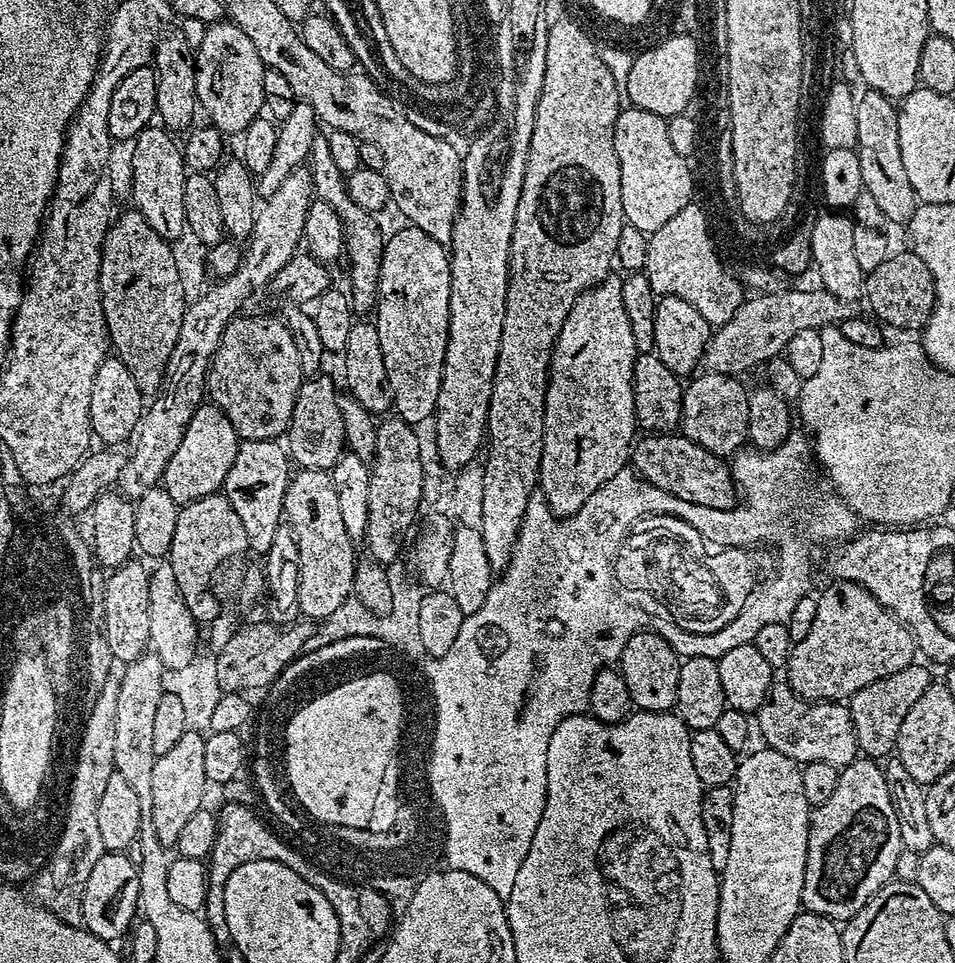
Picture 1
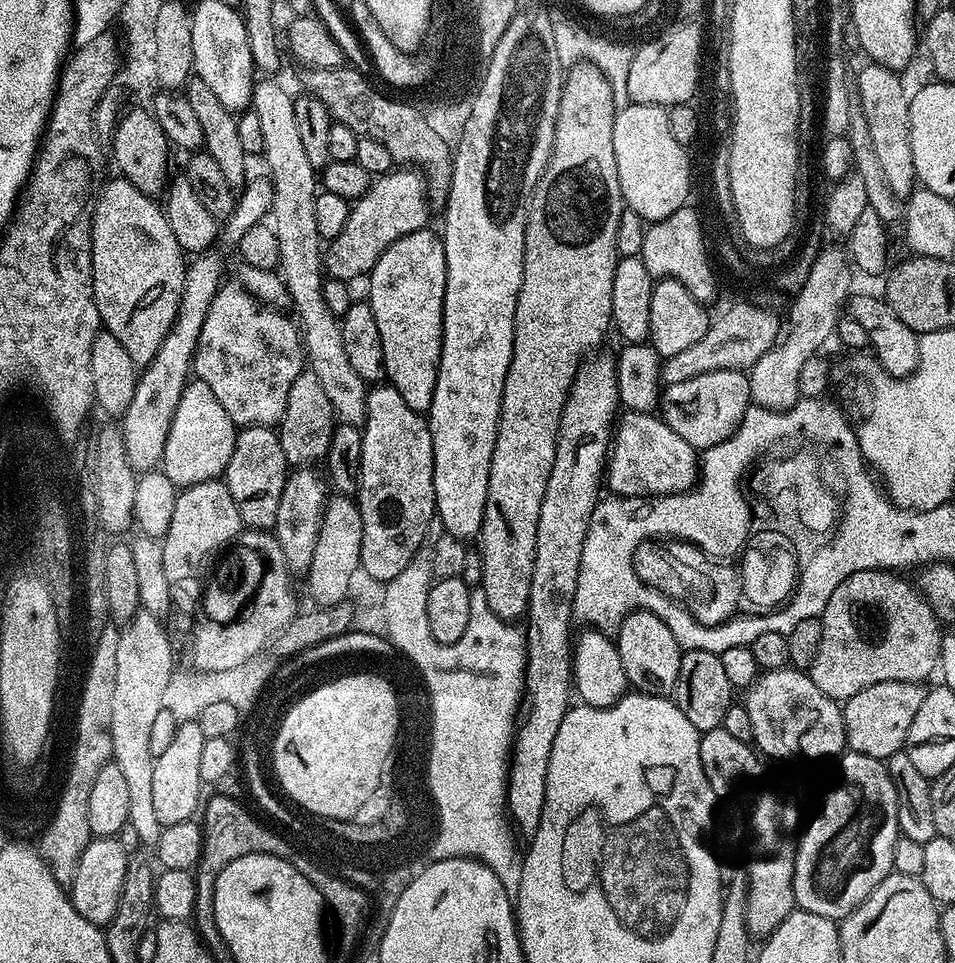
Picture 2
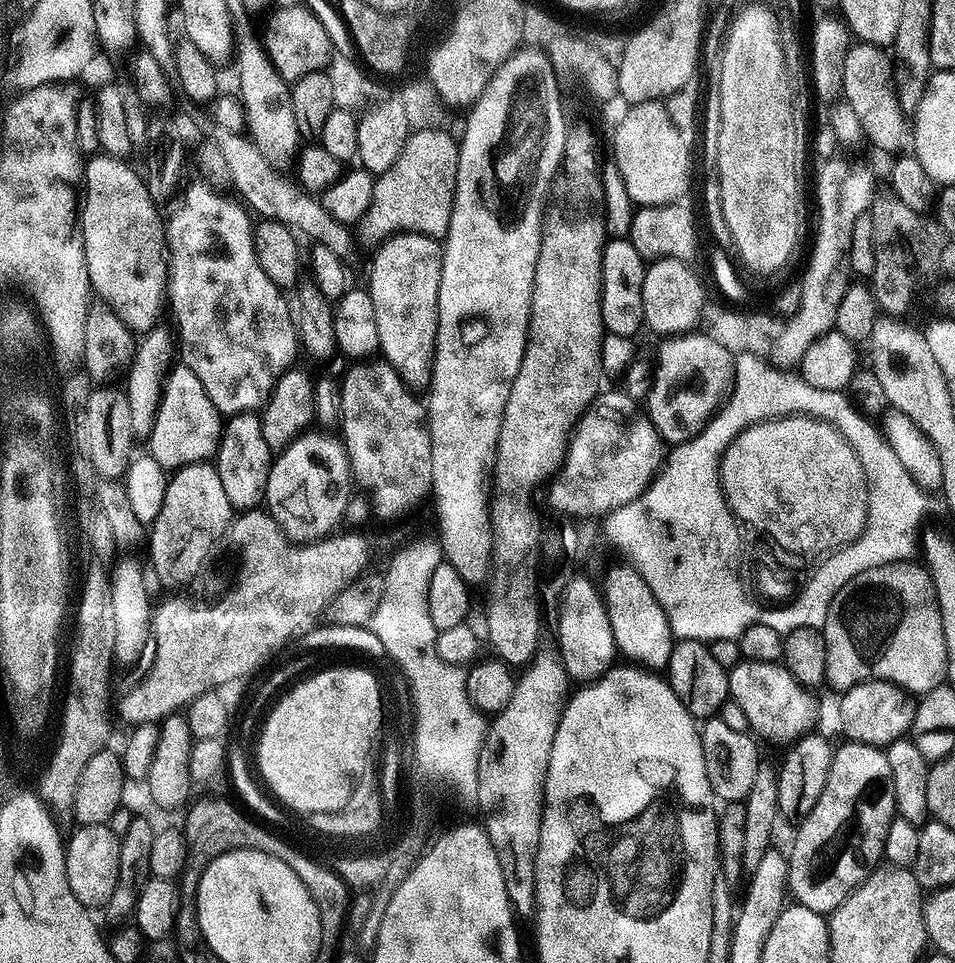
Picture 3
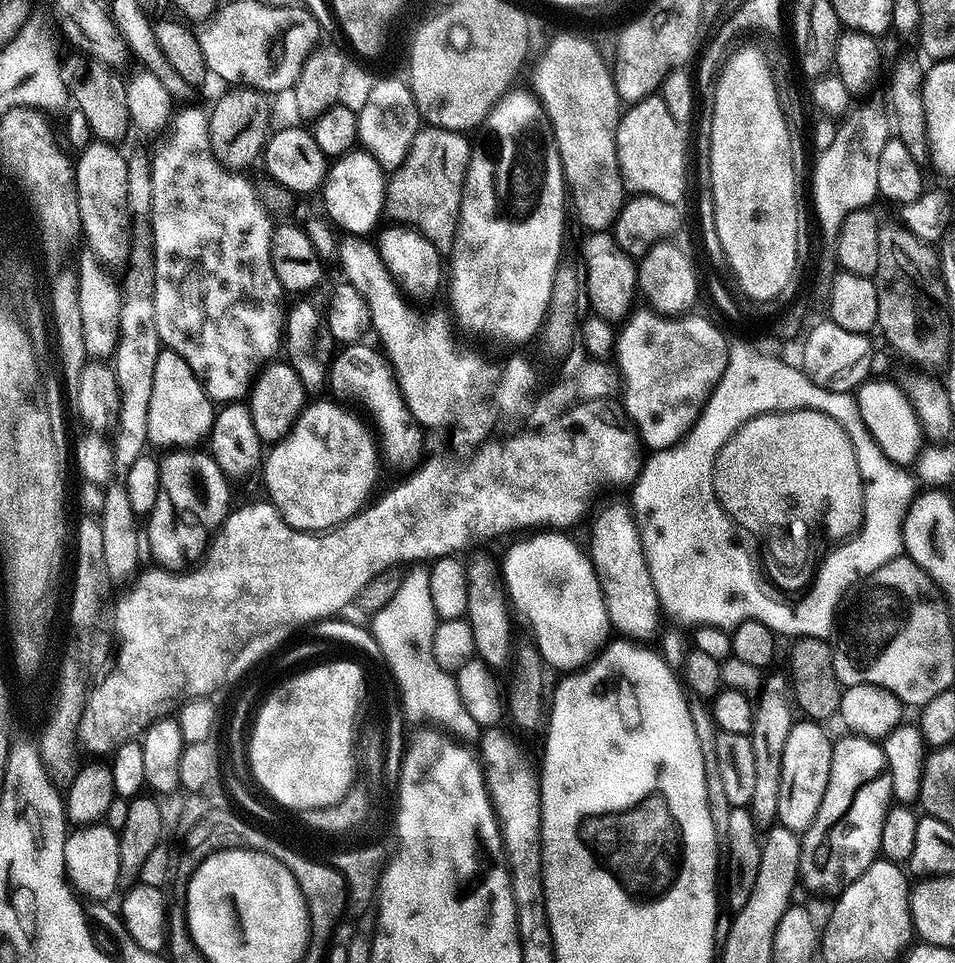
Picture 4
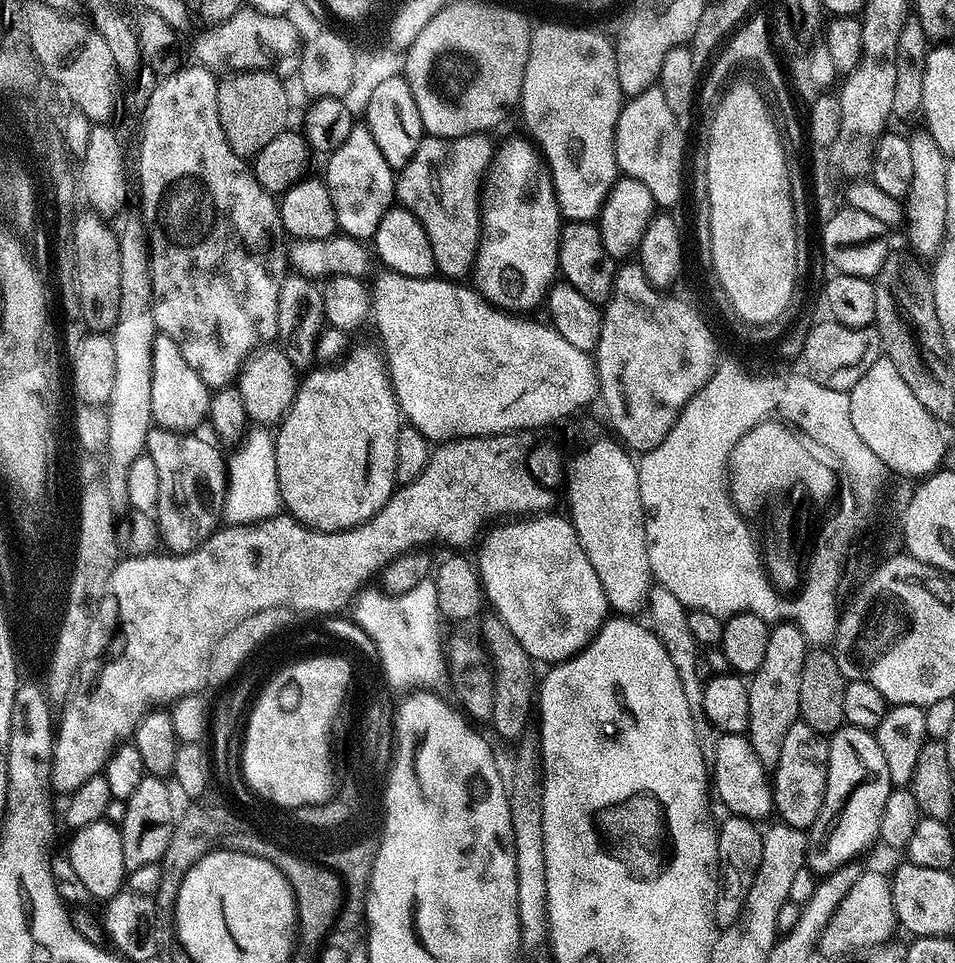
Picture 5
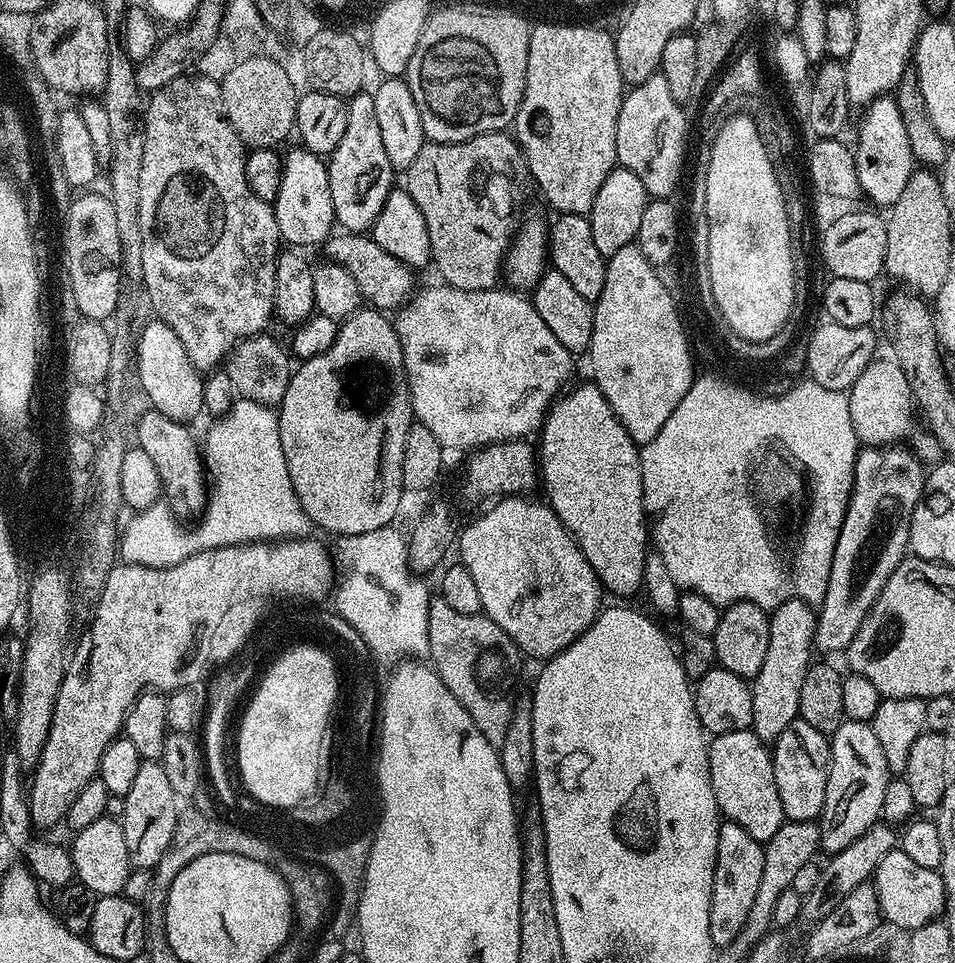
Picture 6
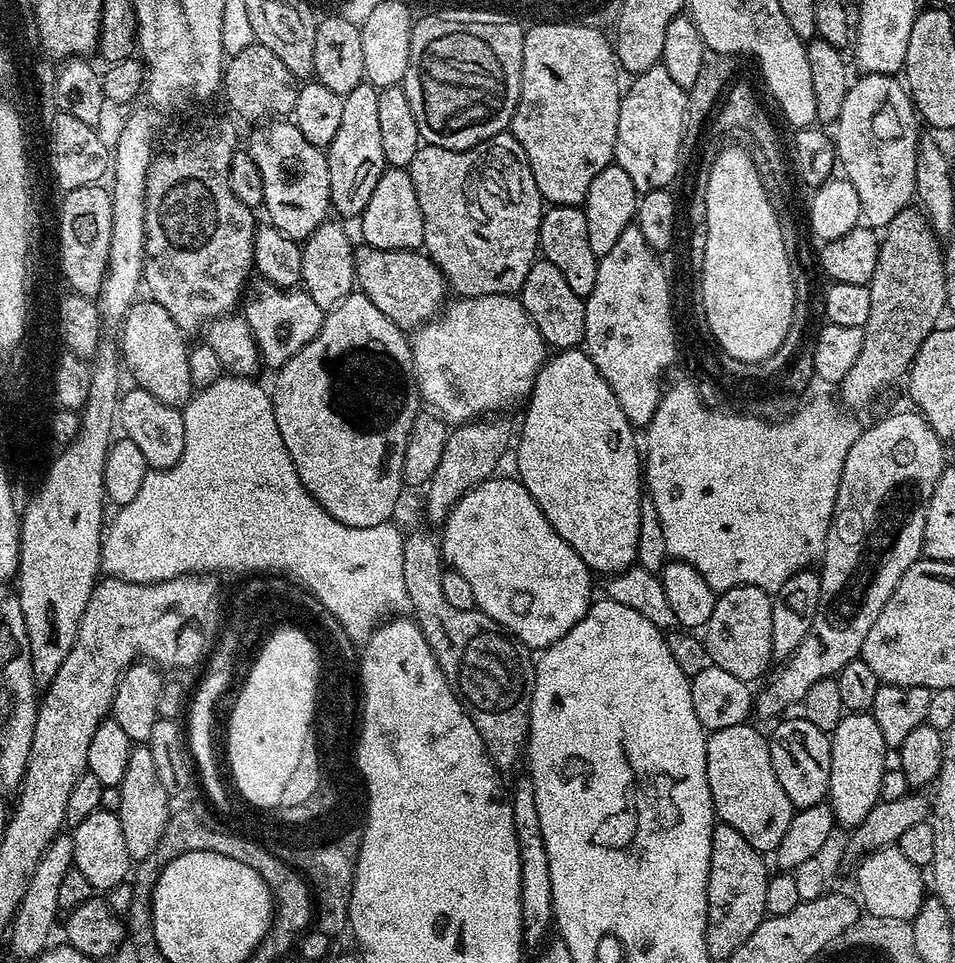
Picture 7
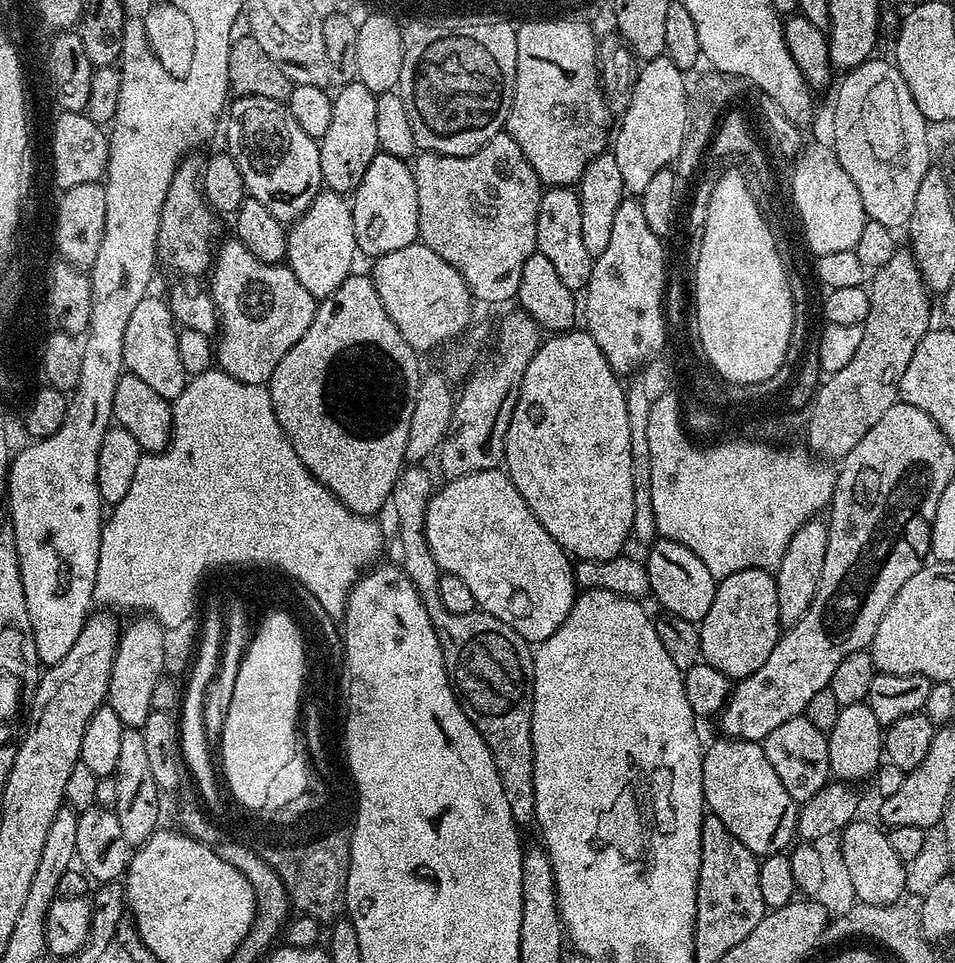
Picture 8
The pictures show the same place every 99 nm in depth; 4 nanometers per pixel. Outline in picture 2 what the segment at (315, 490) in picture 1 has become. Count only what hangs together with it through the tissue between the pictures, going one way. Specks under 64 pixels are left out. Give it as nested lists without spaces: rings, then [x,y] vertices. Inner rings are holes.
[[[332,494],[324,506],[314,558],[308,566],[308,596],[313,605],[325,608],[341,603],[349,595],[354,574],[360,567],[362,550],[362,514],[360,506],[348,494]]]

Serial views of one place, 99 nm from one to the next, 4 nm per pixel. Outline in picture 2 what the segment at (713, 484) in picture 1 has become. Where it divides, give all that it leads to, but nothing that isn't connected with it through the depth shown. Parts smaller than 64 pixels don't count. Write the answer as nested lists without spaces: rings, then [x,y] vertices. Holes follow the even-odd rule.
[[[625,411],[615,421],[606,457],[606,488],[614,496],[669,496],[689,491],[698,480],[697,449],[686,442],[659,415]]]

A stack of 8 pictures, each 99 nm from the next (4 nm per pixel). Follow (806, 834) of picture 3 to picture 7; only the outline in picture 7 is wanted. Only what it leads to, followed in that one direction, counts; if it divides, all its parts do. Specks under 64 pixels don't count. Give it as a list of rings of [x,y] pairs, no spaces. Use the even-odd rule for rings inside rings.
[[[854,712],[841,716],[838,726],[830,733],[832,761],[830,762],[830,786],[827,799],[837,825],[852,830],[862,823],[870,810],[880,800],[882,774],[886,770],[884,752],[886,745],[878,722],[870,714]]]

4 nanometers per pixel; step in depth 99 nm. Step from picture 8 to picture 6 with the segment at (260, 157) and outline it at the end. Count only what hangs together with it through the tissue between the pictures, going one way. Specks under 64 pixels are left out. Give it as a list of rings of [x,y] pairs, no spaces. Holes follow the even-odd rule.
[[[296,146],[289,156],[285,155],[283,162],[282,186],[274,202],[280,239],[296,250],[309,250],[315,244],[323,245],[333,235],[336,224],[327,163],[302,146]]]

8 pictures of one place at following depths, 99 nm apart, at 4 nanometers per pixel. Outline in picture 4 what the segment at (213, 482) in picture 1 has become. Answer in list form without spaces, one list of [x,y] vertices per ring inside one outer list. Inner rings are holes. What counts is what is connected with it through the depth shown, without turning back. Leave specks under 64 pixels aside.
[[[162,350],[154,365],[153,390],[149,402],[149,445],[157,444],[163,450],[188,450],[199,440],[207,441],[212,430],[214,402],[200,385],[200,380],[186,366],[177,352]]]

